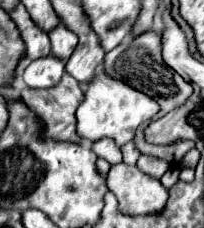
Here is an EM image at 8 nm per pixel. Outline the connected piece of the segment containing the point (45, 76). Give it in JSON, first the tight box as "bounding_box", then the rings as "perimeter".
{"bounding_box":[23,56,65,90],"perimeter":[[[45,56],[45,58],[33,60],[23,70],[23,82],[27,88],[33,88],[33,90],[51,88],[61,80],[63,72],[65,72],[65,68],[63,68],[63,62],[59,58]]]}

